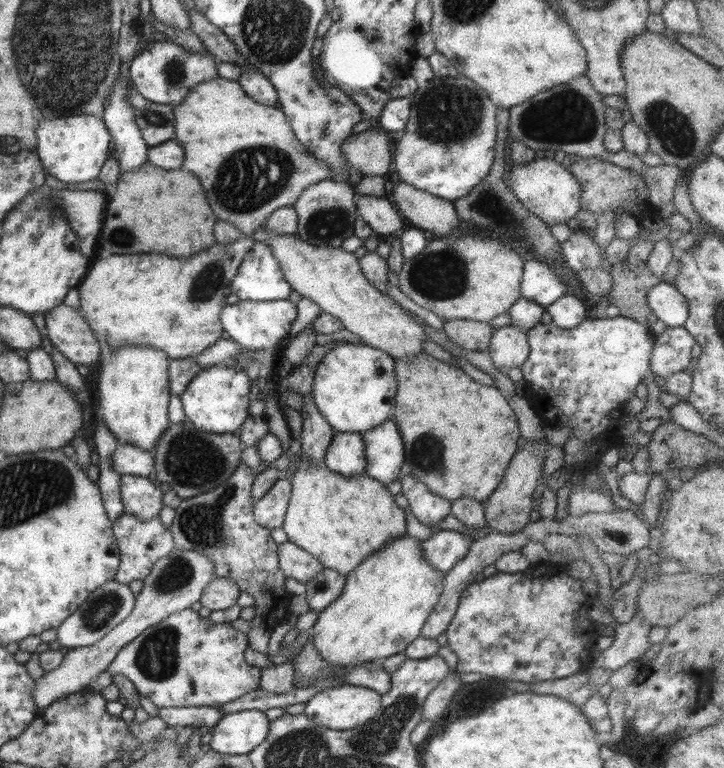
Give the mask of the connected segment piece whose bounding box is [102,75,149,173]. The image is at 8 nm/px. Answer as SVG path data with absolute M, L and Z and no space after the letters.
M117 75L116 82L110 89L112 93L102 120L112 135L113 146L116 148L114 156L118 160L120 171L128 173L147 164L149 144L144 141L134 121L133 106L125 98L126 80Z

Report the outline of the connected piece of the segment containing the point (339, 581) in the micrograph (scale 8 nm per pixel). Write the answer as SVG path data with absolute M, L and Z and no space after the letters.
M323 568L306 586L306 600L310 611L322 613L332 602L342 595L346 579L332 568Z

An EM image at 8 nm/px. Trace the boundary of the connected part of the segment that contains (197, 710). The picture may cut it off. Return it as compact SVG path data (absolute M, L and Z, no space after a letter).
M174 707L156 708L156 718L166 722L168 727L189 731L194 727L216 727L216 724L225 716L219 707Z

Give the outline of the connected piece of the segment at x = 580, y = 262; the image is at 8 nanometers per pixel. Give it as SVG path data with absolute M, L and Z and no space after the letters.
M582 230L574 231L566 242L562 242L561 253L575 273L587 268L598 269L604 261L602 251L594 243L593 238L583 234Z

